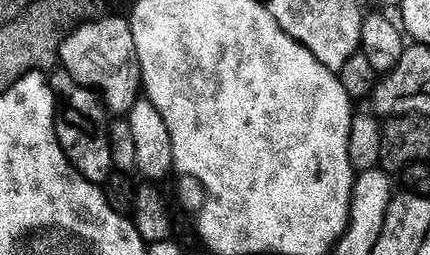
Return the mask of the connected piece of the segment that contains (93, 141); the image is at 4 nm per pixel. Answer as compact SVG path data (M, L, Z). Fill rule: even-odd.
M63 69L48 75L48 88L56 96L56 136L62 153L66 153L70 165L86 181L103 185L114 171L108 140L110 112L103 98L93 88L74 81L72 74Z

